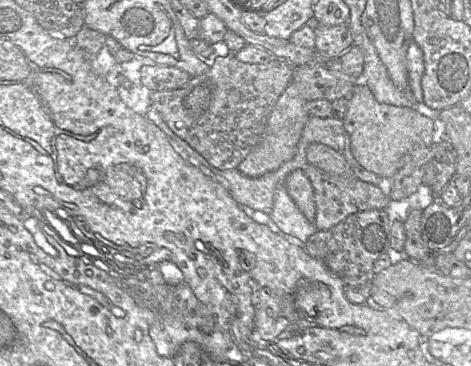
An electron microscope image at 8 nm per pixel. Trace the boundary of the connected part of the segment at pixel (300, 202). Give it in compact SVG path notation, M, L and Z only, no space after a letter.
M304 169L291 172L284 180L284 187L307 220L314 223L316 219L314 190Z

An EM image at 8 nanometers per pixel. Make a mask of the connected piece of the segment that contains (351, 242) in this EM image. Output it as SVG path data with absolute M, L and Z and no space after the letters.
M385 209L359 212L328 230L317 230L308 238L304 249L341 279L345 296L350 302L364 304L370 300L375 277L374 263L390 249L391 224Z

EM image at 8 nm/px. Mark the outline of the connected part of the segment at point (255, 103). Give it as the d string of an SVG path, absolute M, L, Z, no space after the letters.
M229 53L226 56L214 56L209 62L209 69L202 75L192 77L184 87L172 90L152 91L150 95L151 107L155 108L160 113L163 120L176 135L187 142L212 166L219 170L237 169L238 165L243 161L243 159L260 142L269 116L275 107L277 100L289 83L292 82L293 67L294 66L286 62L284 59L279 58L272 58L267 63L245 63L238 60L234 53Z

